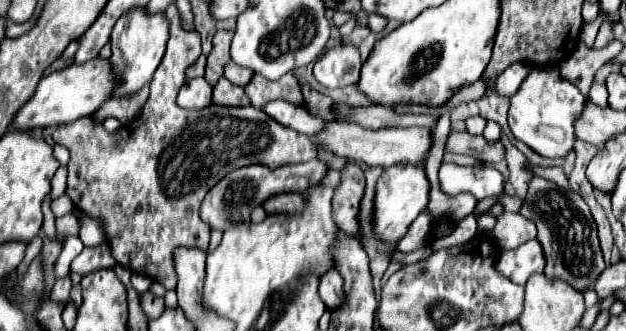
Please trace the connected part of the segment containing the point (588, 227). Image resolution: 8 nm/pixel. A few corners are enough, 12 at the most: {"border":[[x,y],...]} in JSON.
{"border":[[533,177],[535,221],[547,277],[579,291],[605,269],[581,195]]}

